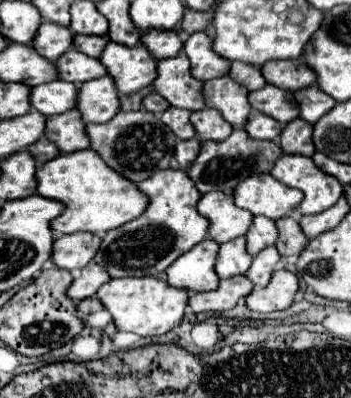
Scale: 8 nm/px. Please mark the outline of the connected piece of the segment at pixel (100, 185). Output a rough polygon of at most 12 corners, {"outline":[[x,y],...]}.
{"outline":[[93,150],[35,172],[59,200],[53,236],[105,234],[141,214],[145,196]]}

